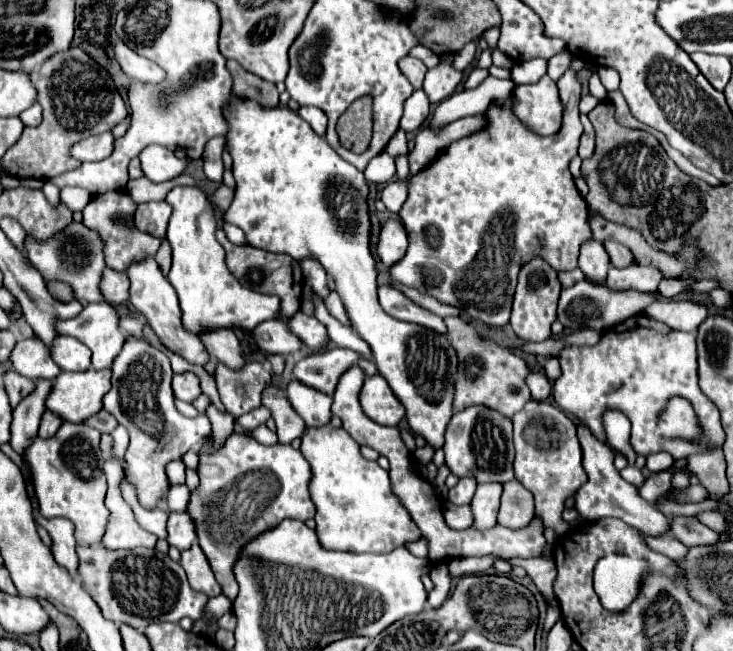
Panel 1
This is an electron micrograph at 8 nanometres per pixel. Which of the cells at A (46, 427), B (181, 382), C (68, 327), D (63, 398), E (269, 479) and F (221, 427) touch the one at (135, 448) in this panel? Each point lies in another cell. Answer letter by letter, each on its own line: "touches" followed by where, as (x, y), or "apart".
A: apart
B: touches (171, 386)
C: touches (118, 353)
D: touches (109, 388)
E: touches (202, 444)
F: touches (209, 423)

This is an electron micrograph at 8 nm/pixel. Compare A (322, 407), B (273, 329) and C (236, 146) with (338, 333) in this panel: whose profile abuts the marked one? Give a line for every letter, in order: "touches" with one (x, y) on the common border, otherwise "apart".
A: apart
B: apart
C: touches (364, 340)

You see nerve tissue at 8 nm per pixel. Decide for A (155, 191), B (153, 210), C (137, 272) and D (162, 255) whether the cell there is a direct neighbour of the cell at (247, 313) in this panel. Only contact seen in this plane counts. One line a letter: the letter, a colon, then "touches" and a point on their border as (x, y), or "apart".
A: touches (177, 185)
B: touches (169, 216)
C: touches (180, 309)
D: touches (171, 255)

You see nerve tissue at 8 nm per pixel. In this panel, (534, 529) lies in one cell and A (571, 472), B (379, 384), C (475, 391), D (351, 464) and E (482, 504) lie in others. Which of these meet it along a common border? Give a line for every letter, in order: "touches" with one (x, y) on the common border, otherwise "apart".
A: touches (541, 519)
B: touches (367, 415)
C: apart
D: touches (402, 505)
E: touches (481, 530)

